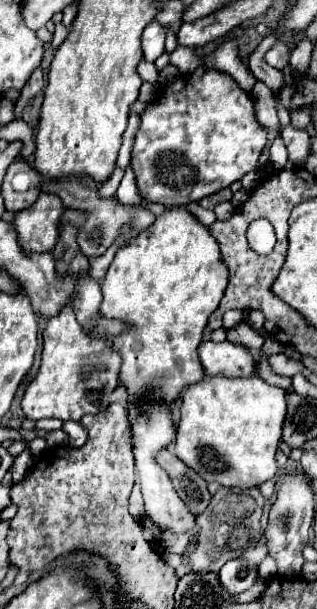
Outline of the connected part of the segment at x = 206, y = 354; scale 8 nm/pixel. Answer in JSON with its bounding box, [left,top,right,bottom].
[198,342,256,376]

